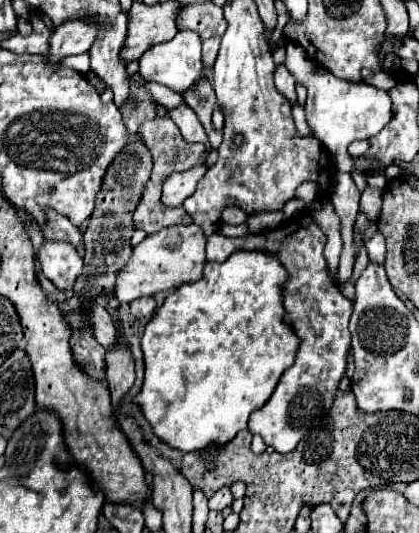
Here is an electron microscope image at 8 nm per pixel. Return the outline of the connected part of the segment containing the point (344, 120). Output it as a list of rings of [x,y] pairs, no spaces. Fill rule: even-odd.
[[[296,42],[286,44],[284,64],[294,74],[294,78],[306,84],[308,88],[308,100],[304,110],[306,110],[306,122],[312,130],[312,136],[330,150],[330,156],[340,172],[352,172],[354,164],[348,154],[348,144],[354,140],[364,140],[378,134],[392,120],[392,100],[388,92],[378,90],[370,84],[354,84],[348,80],[340,80],[332,74],[326,74],[326,76],[314,74],[314,62],[306,58],[304,48]]]

